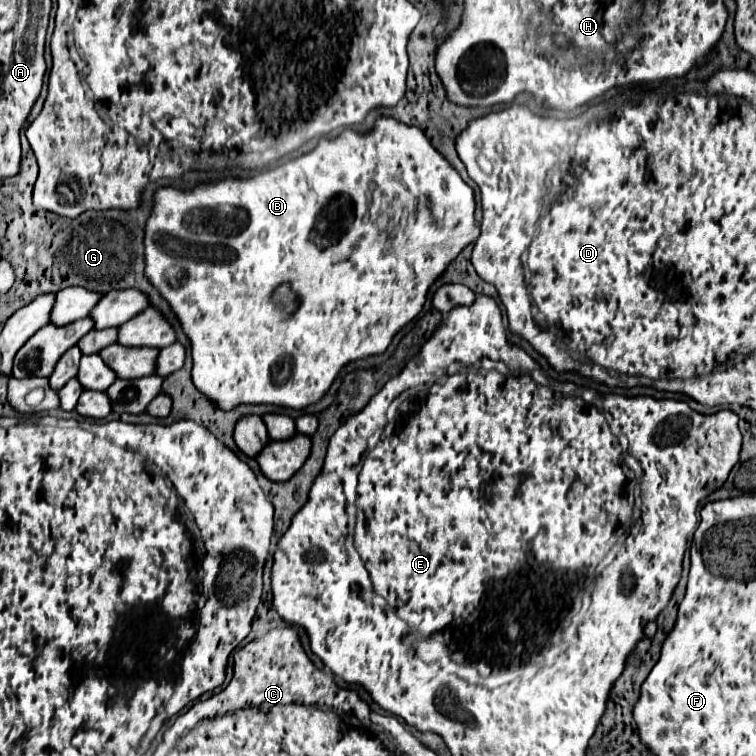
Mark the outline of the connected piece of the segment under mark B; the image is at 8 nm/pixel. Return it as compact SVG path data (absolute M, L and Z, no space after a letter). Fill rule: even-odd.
M381 118L375 124L375 130L369 136L359 136L353 130L343 130L333 140L321 140L311 152L277 164L257 176L251 178L227 178L209 184L201 184L189 192L181 192L175 188L161 188L155 194L155 208L145 228L145 276L153 282L153 286L161 292L161 296L171 304L175 316L179 318L185 334L191 338L191 354L193 354L193 384L197 390L213 402L217 402L223 410L231 410L237 404L277 404L301 410L313 402L317 402L339 370L351 362L365 358L369 354L381 354L389 346L391 338L409 324L423 308L425 294L433 280L447 268L447 264L471 242L479 236L479 226L473 218L475 200L473 190L461 180L461 176L447 164L447 160L433 150L429 140L415 126L405 126L393 118ZM406 204L414 204L408 215L407 224L401 226L400 214ZM389 208L394 208L395 215L389 216ZM393 223L396 236L387 238L387 230ZM281 282L291 282L299 294L299 306L291 314L283 314L275 310L271 302L271 290Z

